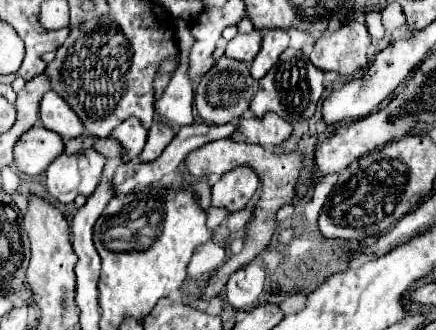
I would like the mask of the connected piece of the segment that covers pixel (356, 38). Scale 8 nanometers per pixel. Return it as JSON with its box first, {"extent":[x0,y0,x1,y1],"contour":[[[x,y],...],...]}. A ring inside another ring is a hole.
{"extent":[310,21,370,79],"contour":[[[348,21],[338,31],[314,43],[310,61],[322,71],[334,71],[346,79],[358,77],[368,67],[370,35],[360,21]]]}

